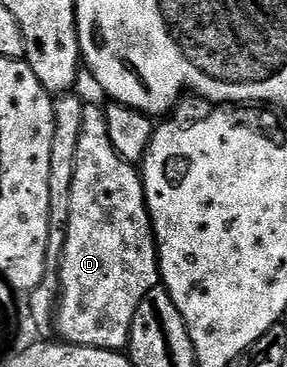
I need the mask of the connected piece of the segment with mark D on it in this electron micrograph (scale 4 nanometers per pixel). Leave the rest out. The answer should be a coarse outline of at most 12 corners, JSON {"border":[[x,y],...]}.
{"border":[[85,105],[56,336],[121,351],[161,263],[141,174]]}

